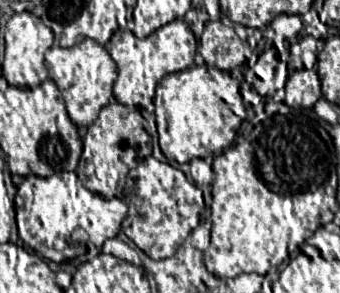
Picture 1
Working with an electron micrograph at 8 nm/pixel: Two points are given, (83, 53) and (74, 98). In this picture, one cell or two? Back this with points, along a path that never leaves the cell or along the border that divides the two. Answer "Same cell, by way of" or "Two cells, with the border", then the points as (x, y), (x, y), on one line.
Same cell, by way of (83, 78)

